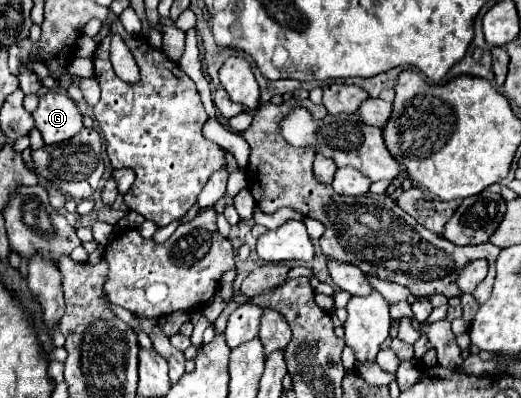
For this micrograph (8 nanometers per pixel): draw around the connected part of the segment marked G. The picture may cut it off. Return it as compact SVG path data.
M48 91L42 95L32 117L46 145L66 141L84 127L76 103L64 91Z

